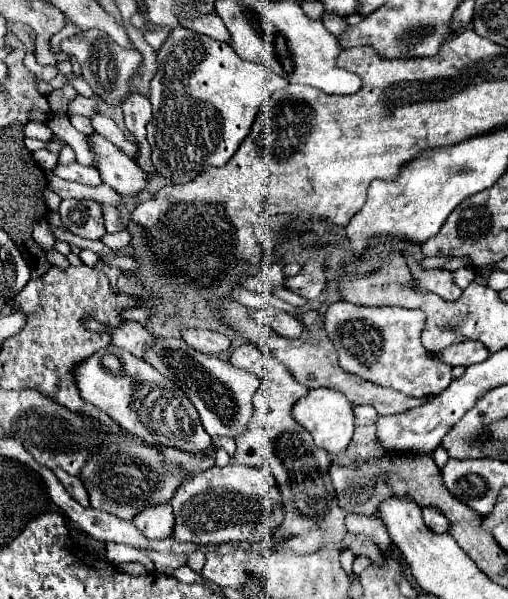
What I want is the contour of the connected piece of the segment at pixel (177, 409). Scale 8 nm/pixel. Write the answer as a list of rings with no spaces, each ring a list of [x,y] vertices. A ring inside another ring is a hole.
[[[107,346],[95,352],[91,358],[79,362],[73,374],[79,396],[85,402],[97,406],[121,428],[141,436],[149,444],[177,446],[187,452],[207,452],[211,448],[211,436],[203,430],[199,414],[187,394],[179,390],[175,382],[159,374],[159,370],[155,370],[151,364],[135,358],[133,354],[127,354],[127,350],[115,350],[115,346]],[[105,354],[115,354],[119,358],[121,372],[113,374],[101,366],[101,358]]]

